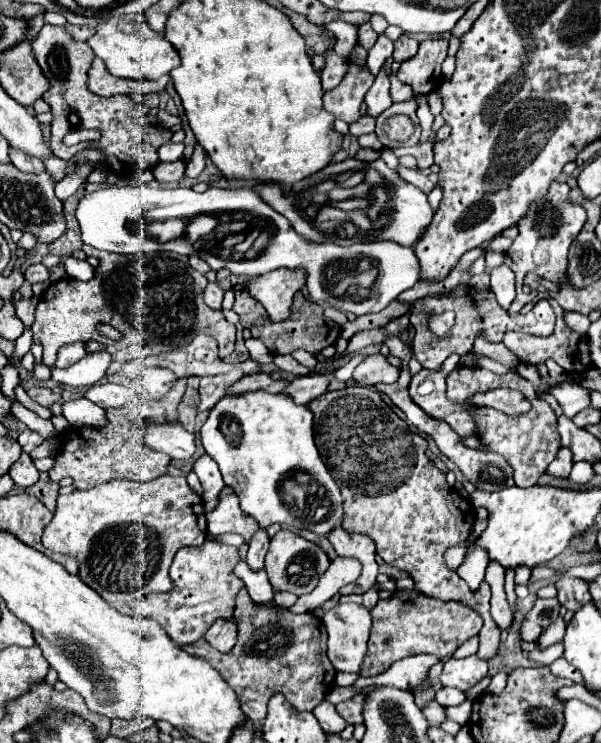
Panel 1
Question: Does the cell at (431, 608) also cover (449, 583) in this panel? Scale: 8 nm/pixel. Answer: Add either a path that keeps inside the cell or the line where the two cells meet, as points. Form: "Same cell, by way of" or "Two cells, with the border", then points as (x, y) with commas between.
Two cells, with the border (414, 590), (445, 602), (462, 603), (462, 605), (477, 611), (483, 619), (483, 627), (478, 635)

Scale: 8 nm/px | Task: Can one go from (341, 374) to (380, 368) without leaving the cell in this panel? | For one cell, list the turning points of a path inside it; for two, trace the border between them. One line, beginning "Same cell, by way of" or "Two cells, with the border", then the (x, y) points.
Two cells, with the border (353, 378), (354, 369), (356, 369), (356, 367), (358, 367), (358, 365), (360, 365), (360, 363), (362, 363), (366, 359), (367, 354)

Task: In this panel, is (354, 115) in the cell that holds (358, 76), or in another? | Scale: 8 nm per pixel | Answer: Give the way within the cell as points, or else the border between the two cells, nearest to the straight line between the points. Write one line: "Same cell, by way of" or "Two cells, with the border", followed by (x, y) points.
Same cell, by way of (350, 84), (348, 109)

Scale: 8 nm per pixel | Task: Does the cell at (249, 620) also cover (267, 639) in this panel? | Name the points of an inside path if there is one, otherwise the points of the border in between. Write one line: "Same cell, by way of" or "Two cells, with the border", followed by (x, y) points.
Same cell, by way of (251, 638)

